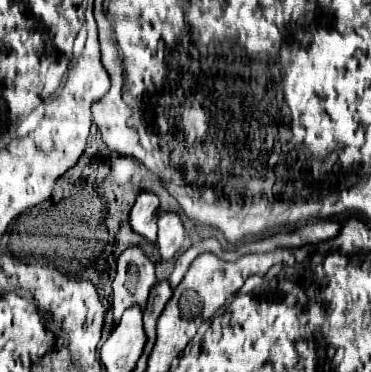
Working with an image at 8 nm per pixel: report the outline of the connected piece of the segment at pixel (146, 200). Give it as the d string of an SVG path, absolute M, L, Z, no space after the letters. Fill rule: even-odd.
M140 191L132 213L130 213L130 223L132 229L140 235L144 235L148 241L156 241L156 221L160 215L160 199L152 191Z

